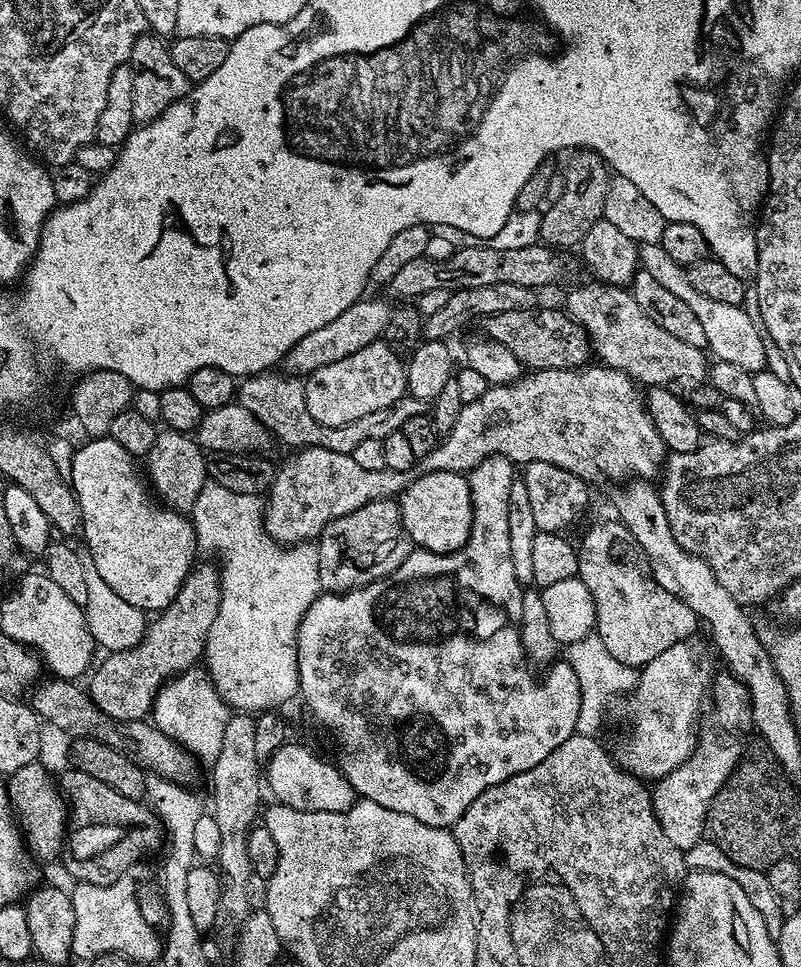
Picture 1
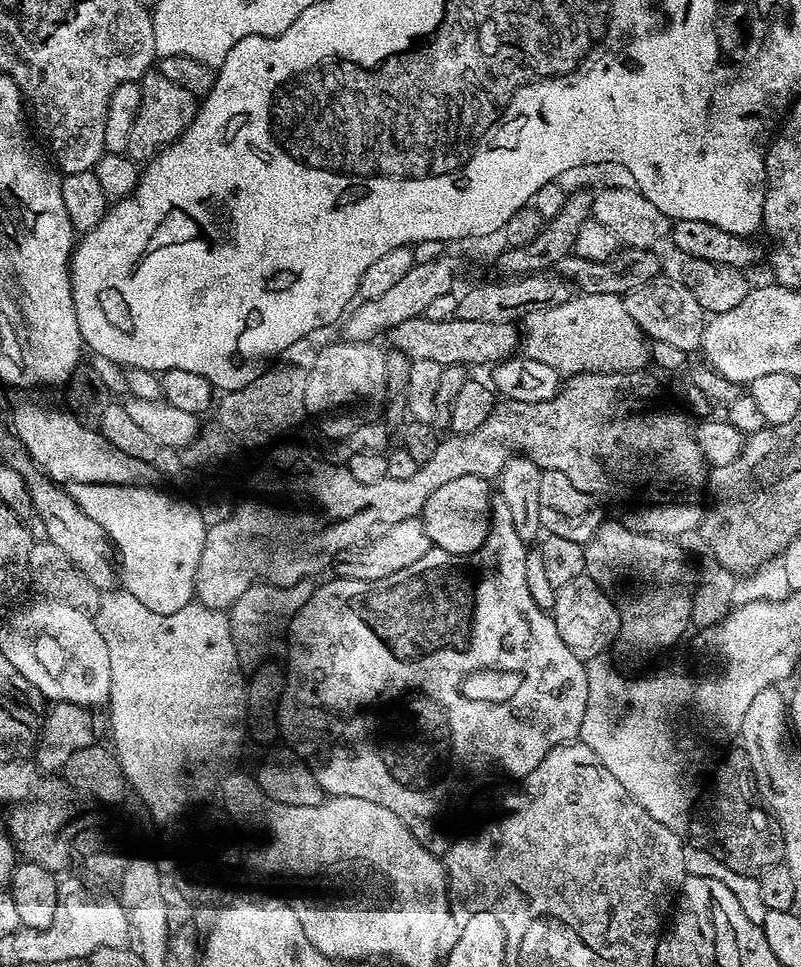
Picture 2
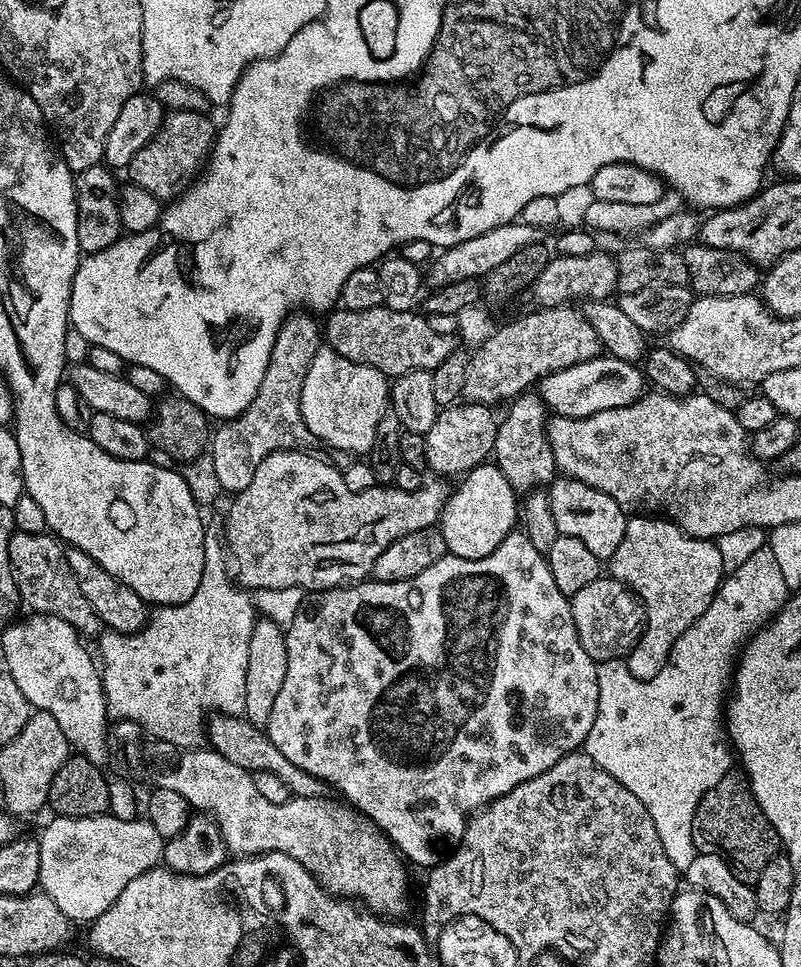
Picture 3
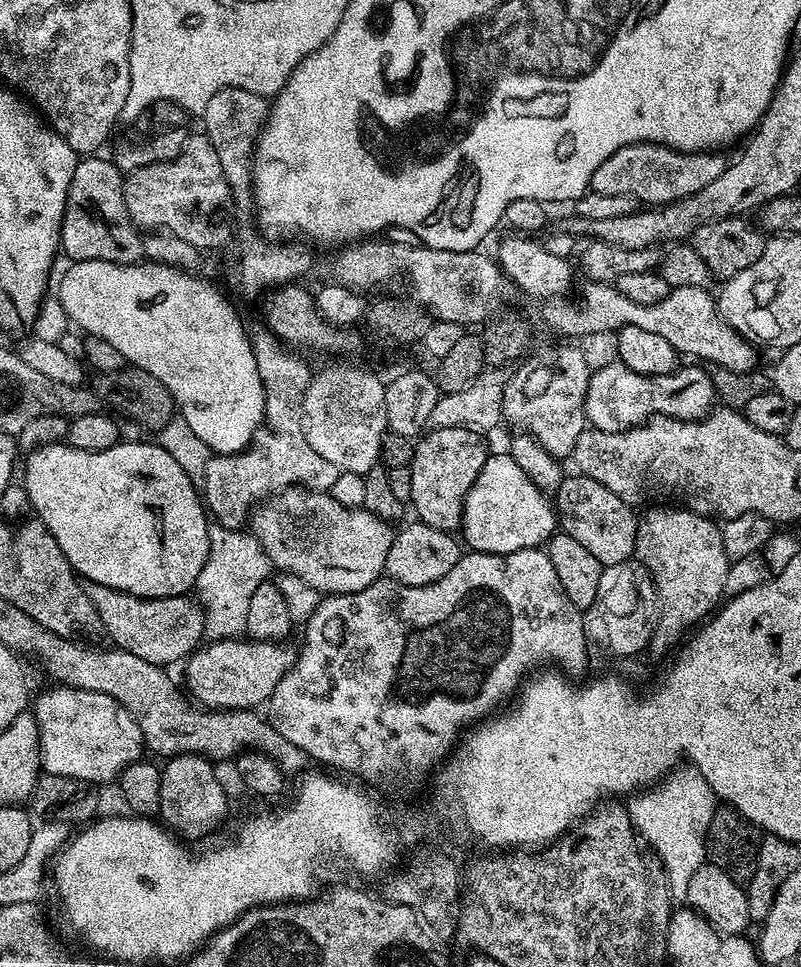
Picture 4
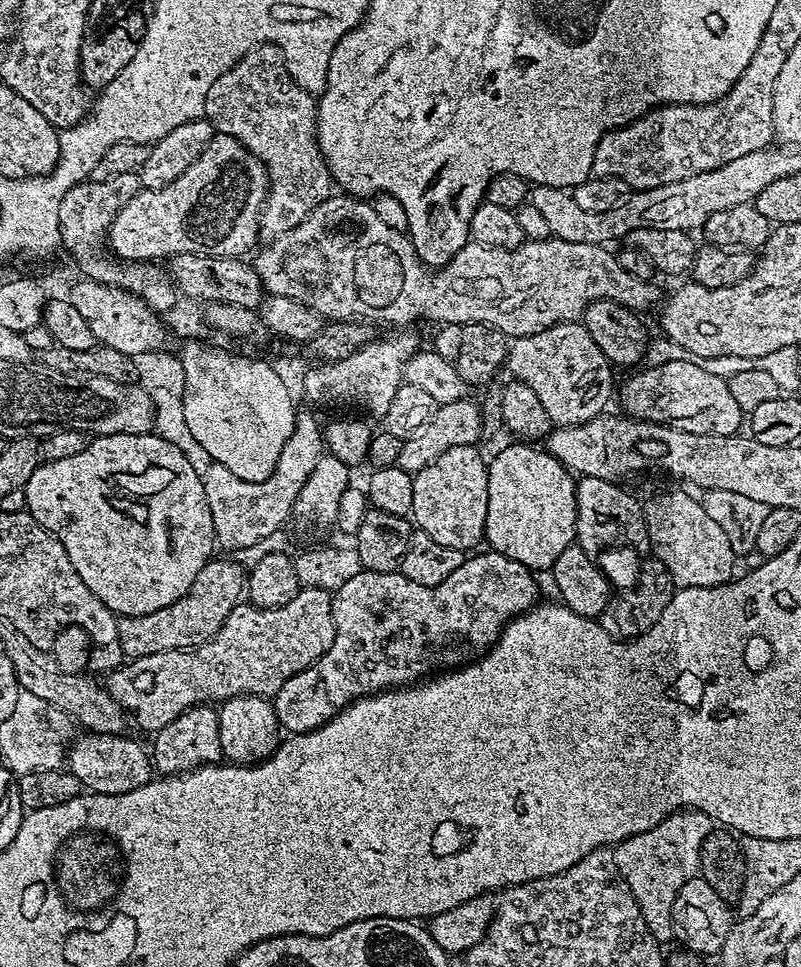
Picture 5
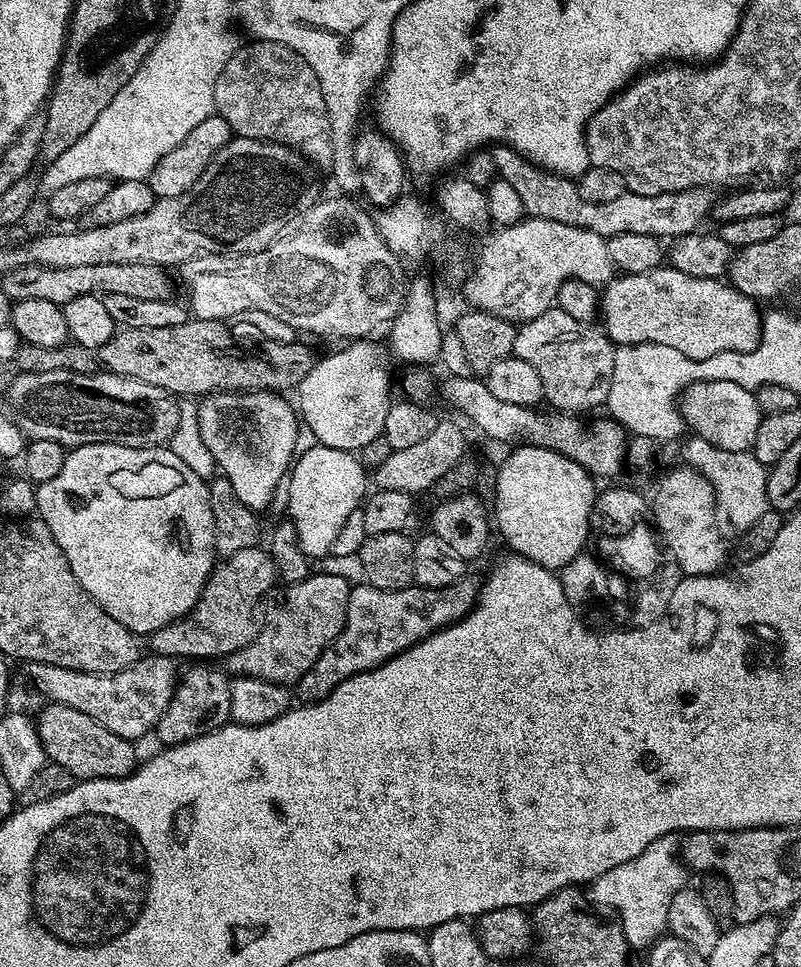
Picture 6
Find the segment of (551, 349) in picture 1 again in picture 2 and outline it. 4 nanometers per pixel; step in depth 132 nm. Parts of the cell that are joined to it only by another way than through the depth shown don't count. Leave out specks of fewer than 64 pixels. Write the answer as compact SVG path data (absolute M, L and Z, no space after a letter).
M415 316L406 322L398 322L386 333L387 343L412 360L427 358L439 364L488 364L495 366L501 360L517 355L522 344L522 332L516 324L506 322L466 322L465 320L431 320Z

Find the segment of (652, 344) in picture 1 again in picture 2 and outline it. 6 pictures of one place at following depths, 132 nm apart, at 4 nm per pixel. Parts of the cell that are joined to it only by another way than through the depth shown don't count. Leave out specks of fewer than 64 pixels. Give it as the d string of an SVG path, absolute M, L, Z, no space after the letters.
M574 294L562 306L525 316L522 352L527 359L554 366L565 377L583 372L643 372L650 364L648 337L630 318L624 297L614 294Z

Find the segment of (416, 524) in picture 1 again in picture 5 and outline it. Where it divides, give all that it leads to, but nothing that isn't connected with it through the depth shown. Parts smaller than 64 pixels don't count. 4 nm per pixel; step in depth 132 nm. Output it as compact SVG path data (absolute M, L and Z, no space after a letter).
M512 442L496 457L487 461L489 497L486 507L484 540L491 551L533 570L551 569L552 564L576 539L576 480L562 462L554 459L547 450L536 450L528 442Z

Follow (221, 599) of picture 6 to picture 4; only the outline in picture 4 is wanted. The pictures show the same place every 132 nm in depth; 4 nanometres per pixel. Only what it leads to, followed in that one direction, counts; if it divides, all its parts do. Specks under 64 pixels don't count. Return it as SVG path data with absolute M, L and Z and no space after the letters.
M93 583L87 585L86 591L94 610L98 614L98 618L102 618L102 626L106 626L109 641L115 647L126 650L146 662L169 666L168 664L176 664L181 659L181 663L200 648L202 641L205 639L204 609L199 599L193 598L191 595L167 596L166 598L151 600L145 596L131 596L128 592L119 592L110 586Z

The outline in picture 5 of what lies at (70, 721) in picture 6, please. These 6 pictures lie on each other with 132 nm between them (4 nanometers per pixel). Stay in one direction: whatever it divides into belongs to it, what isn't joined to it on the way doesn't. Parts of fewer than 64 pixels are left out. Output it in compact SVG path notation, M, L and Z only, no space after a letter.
M84 734L75 741L67 757L67 771L75 774L81 786L98 796L117 796L130 794L130 790L138 790L154 779L154 765L145 745L143 748L128 736L104 735L108 734Z

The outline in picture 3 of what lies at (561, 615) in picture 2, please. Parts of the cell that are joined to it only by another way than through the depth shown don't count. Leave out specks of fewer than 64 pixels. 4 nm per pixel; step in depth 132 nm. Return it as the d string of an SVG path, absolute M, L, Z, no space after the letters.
M600 575L594 582L582 586L582 590L575 592L570 599L572 602L572 617L574 618L574 626L578 630L578 638L592 660L599 662L627 657L628 653L632 651L632 647L639 642L640 635L644 633L643 604L636 599L635 592L627 584L612 579L611 575Z

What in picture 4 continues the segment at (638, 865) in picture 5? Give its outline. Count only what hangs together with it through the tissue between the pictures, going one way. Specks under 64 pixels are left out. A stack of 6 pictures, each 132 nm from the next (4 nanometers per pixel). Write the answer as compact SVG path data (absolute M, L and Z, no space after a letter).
M680 766L651 788L633 795L631 800L627 810L632 824L639 839L656 851L655 859L662 865L669 893L673 897L687 897L694 870L706 863L704 847L708 841L708 827L718 807L714 790L695 768Z

